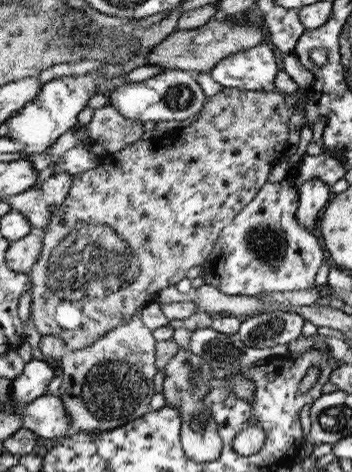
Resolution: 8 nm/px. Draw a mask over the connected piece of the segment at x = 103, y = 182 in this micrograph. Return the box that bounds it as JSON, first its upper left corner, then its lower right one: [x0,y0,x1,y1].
[28,87,298,351]

